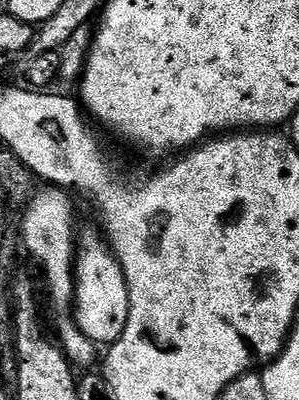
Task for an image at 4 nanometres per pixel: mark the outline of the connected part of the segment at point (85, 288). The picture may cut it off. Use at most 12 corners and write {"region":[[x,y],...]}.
{"region":[[99,234],[74,264],[74,314],[93,345],[126,329],[122,265]]}

